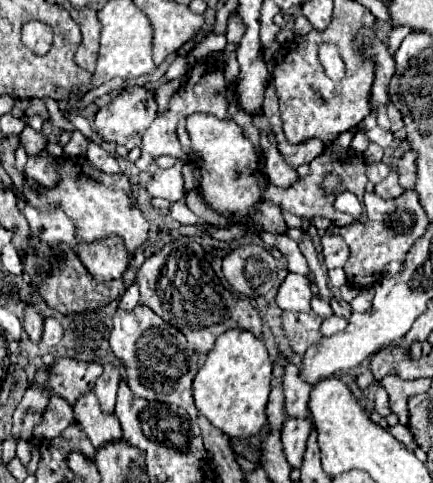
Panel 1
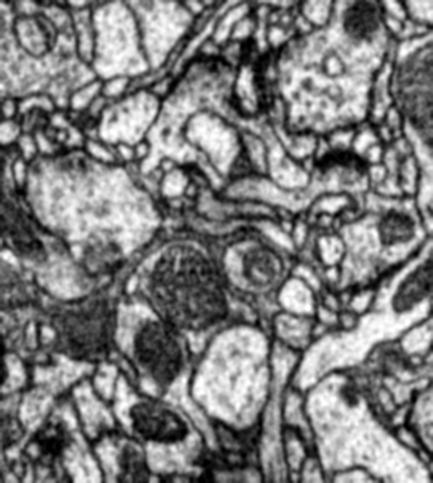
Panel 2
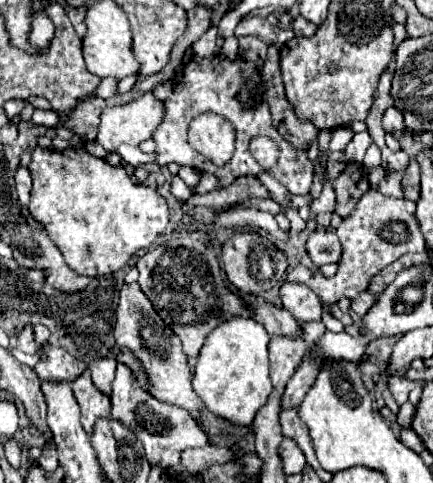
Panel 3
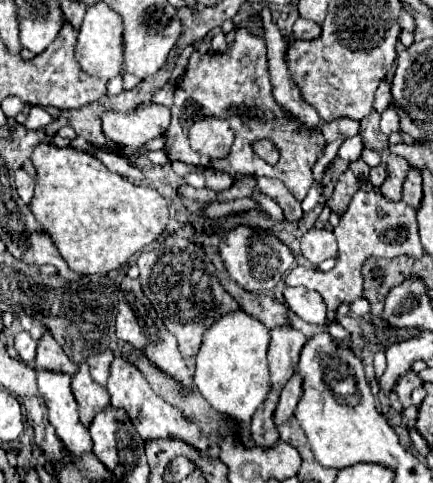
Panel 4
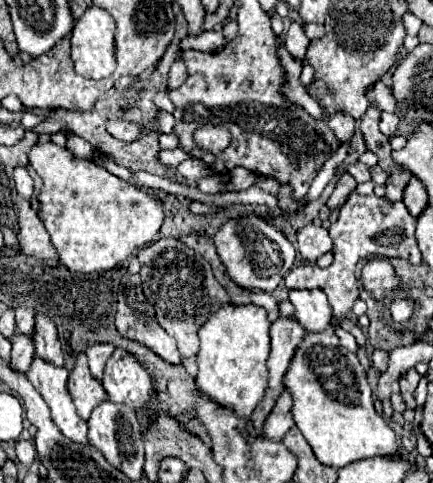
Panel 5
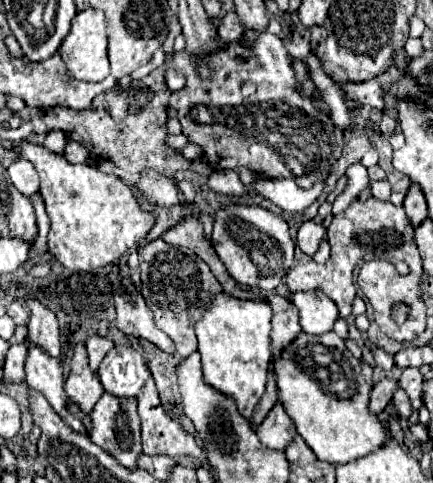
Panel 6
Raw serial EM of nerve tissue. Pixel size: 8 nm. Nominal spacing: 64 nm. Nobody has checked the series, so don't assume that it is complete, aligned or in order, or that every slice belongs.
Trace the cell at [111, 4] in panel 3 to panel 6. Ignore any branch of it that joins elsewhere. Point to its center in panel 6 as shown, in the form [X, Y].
[85, 51]

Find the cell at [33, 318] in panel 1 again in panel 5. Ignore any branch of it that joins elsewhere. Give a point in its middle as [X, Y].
[23, 349]

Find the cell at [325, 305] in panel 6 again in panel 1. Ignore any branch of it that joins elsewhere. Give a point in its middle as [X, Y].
[295, 295]

